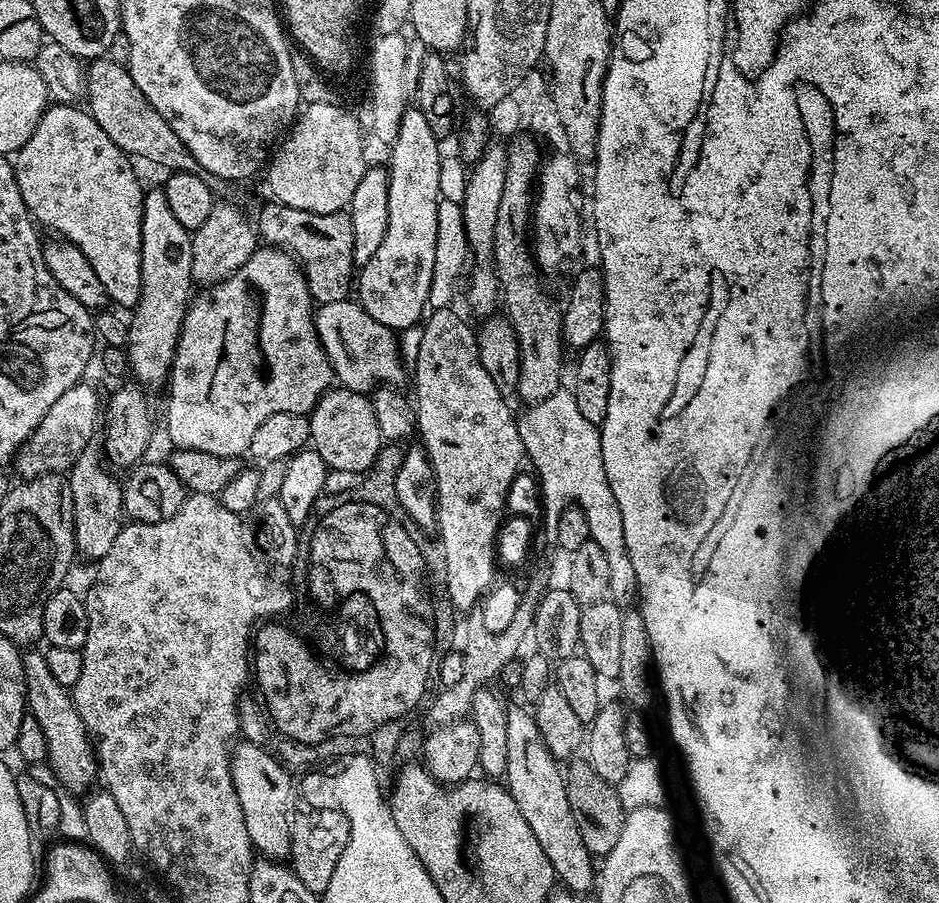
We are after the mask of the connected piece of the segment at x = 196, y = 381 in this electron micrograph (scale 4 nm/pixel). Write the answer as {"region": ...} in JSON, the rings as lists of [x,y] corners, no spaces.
{"region":[[[288,244],[257,247],[255,254],[238,271],[230,274],[222,282],[205,287],[201,292],[204,292],[201,296],[200,293],[193,295],[189,303],[188,313],[182,322],[176,353],[172,359],[170,379],[166,384],[166,389],[168,388],[168,436],[173,440],[173,445],[176,448],[206,450],[206,454],[240,458],[247,453],[250,438],[254,438],[254,430],[258,430],[258,426],[262,422],[266,422],[266,418],[270,418],[270,414],[282,414],[282,410],[311,413],[312,409],[316,407],[317,401],[324,396],[329,388],[333,387],[334,377],[331,362],[327,357],[326,349],[322,346],[315,326],[318,300],[312,295],[312,288],[309,286],[303,263],[298,259],[293,247]]]}

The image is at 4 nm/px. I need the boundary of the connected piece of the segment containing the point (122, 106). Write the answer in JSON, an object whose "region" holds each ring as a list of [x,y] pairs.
{"region":[[[107,58],[91,61],[84,73],[83,95],[88,98],[86,108],[92,113],[94,122],[98,122],[98,126],[106,130],[106,138],[110,138],[110,142],[114,142],[114,146],[118,146],[129,157],[137,161],[149,160],[150,163],[165,168],[165,173],[168,174],[173,172],[194,174],[202,178],[202,182],[206,182],[206,186],[213,194],[220,194],[230,188],[229,181],[218,174],[210,174],[210,170],[201,166],[198,158],[194,158],[194,154],[186,150],[186,142],[182,142],[182,138],[178,138],[178,134],[170,130],[166,118],[162,118],[162,114],[158,114],[158,110],[150,106],[146,94],[138,90],[138,82],[134,82],[125,65]]]}

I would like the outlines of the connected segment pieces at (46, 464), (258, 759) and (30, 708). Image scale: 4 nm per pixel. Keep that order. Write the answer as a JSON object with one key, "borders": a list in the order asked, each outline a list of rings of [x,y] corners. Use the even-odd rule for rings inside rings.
{"borders":[[[[81,382],[70,386],[50,410],[46,410],[46,418],[38,422],[34,434],[30,434],[28,441],[17,450],[14,457],[16,472],[24,480],[33,480],[50,473],[67,473],[78,462],[78,454],[86,450],[86,446],[93,443],[98,432],[98,421],[102,416],[102,396],[88,385]],[[97,420],[97,424],[96,424]]],[[[240,742],[231,749],[229,768],[230,778],[234,782],[234,794],[238,794],[238,806],[242,806],[242,818],[246,818],[246,834],[250,834],[253,849],[261,857],[280,862],[286,854],[286,802],[290,795],[290,789],[288,789],[290,772],[283,763],[280,765],[272,756],[275,755],[269,749],[259,748],[251,742]]],[[[28,650],[24,657],[24,698],[27,711],[38,718],[38,726],[42,726],[42,734],[46,734],[48,747],[47,764],[52,767],[61,789],[69,788],[72,794],[87,793],[98,780],[98,765],[86,726],[78,714],[72,701],[69,689],[57,682],[54,673],[46,667],[43,651]],[[89,787],[89,788],[88,788]],[[88,788],[88,789],[87,789]]]]}

